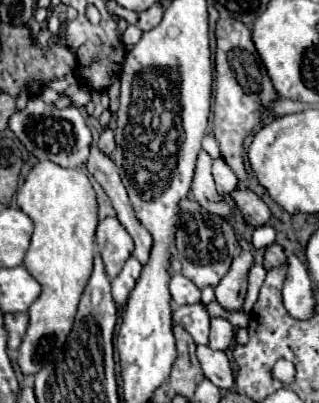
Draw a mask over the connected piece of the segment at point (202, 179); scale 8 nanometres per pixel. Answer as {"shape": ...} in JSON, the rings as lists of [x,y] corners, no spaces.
{"shape":[[[200,151],[198,161],[196,161],[196,171],[192,179],[192,197],[210,213],[226,217],[232,223],[232,205],[222,199],[222,195],[214,187],[214,179],[210,173],[212,167],[212,157],[206,151]]]}

